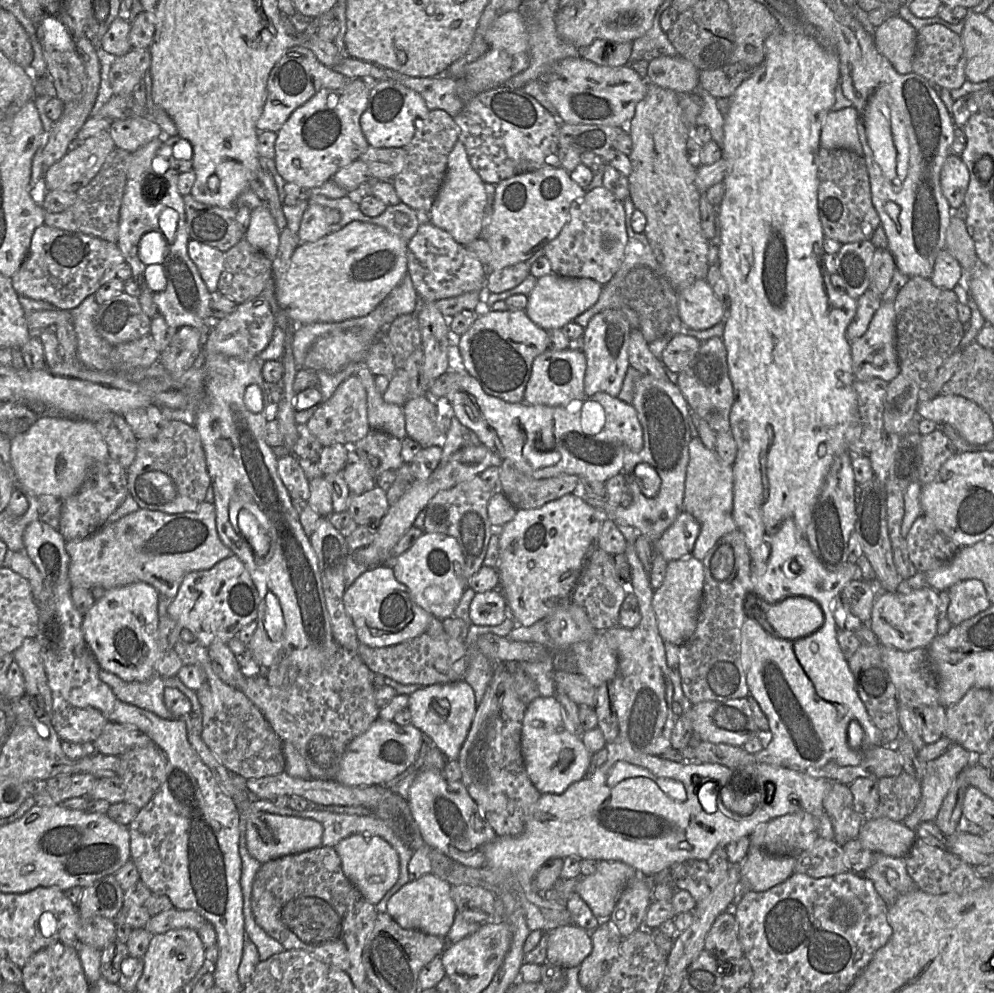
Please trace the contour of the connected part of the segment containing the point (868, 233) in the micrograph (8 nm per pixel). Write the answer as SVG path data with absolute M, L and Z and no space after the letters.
M820 146L817 175L819 219L824 236L836 240L842 245L870 240L878 226L881 225L881 221L872 203L869 175L863 156L847 149L826 149Z

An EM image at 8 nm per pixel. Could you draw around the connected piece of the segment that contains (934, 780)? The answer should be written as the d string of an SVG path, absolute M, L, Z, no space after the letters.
M957 743L940 757L926 763L921 781L921 798L903 823L916 832L918 825L935 821L942 802L958 774L976 757Z

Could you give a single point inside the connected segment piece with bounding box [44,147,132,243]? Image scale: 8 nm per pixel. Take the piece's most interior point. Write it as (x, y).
(96, 212)

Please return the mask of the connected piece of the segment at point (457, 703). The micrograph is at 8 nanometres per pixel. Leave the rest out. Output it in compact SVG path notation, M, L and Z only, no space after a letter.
M460 680L422 687L409 695L407 708L411 724L428 737L448 760L457 760L477 711L471 686Z

